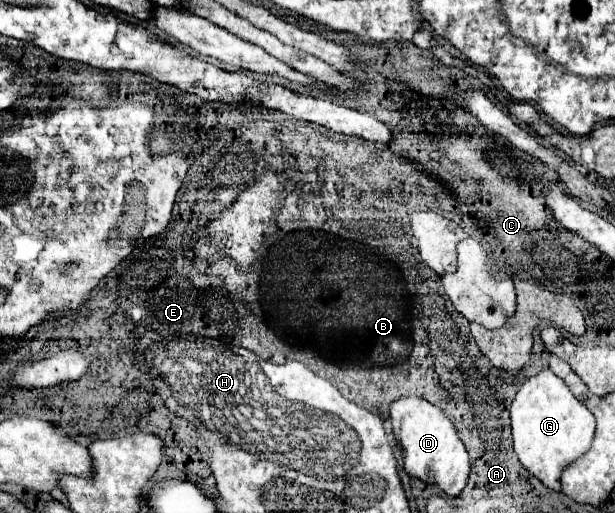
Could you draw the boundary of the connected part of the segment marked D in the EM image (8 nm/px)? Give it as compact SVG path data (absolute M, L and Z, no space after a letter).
M400 397L390 405L390 421L394 437L404 455L404 469L422 481L436 483L446 495L460 495L470 475L470 457L458 431L446 413L424 397Z

